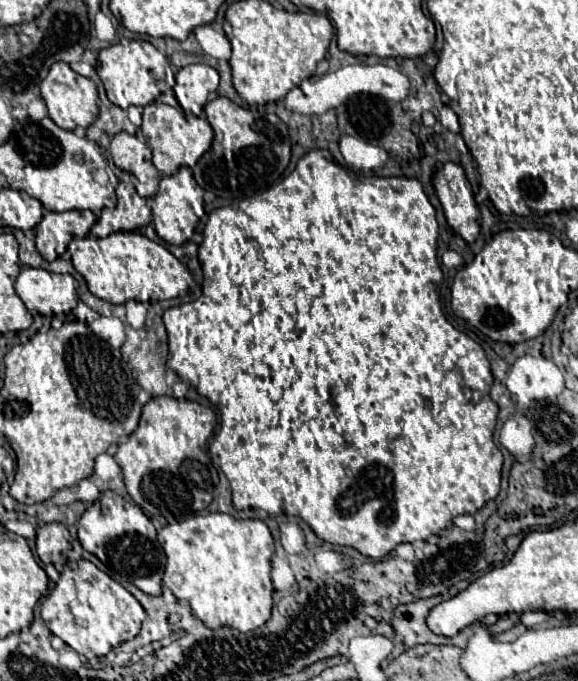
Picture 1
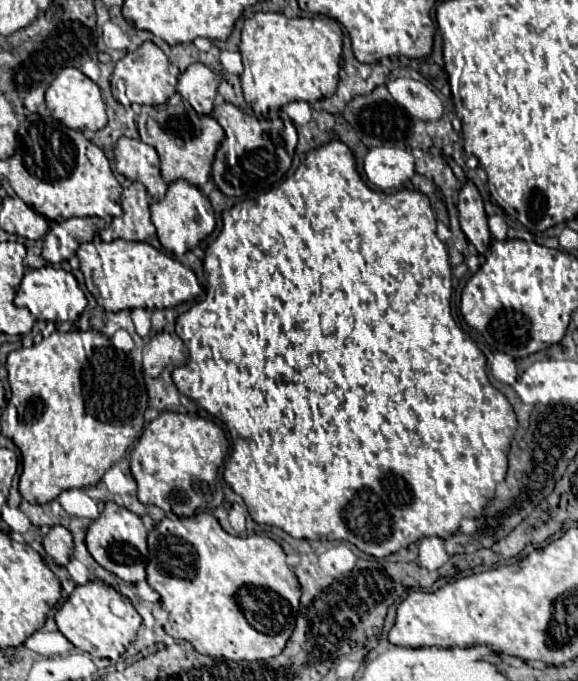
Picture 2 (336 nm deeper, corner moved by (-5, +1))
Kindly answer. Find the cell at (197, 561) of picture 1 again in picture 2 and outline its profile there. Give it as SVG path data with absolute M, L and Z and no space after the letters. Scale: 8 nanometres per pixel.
M197 514L197 516L191 516L191 518L163 518L157 526L151 528L149 532L149 538L147 538L147 546L149 546L149 562L147 562L147 582L149 586L161 596L161 606L169 612L169 634L173 638L181 638L181 640L187 640L199 654L203 656L209 656L211 658L225 658L229 662L251 661L253 660L265 660L273 654L281 654L281 650L285 648L287 640L291 638L293 634L293 626L295 626L295 620L297 620L297 610L299 610L299 598L301 598L301 586L297 582L297 576L293 574L293 570L285 564L285 552L283 548L267 538L267 536L231 536L227 534L217 518L213 514Z

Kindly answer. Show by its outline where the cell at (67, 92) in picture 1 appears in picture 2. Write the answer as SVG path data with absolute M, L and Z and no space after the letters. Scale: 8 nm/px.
M63 68L61 70L61 74L47 88L45 102L47 102L47 110L51 112L51 116L57 118L61 124L73 128L73 130L91 130L91 132L97 132L107 122L105 102L101 98L99 86L93 80L89 80L77 68Z

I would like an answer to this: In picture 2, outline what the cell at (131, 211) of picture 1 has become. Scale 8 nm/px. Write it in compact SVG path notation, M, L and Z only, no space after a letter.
M133 182L121 194L123 215L114 218L111 224L101 230L99 235L105 242L117 238L127 241L145 241L156 234L151 221L150 201L147 190L141 182Z

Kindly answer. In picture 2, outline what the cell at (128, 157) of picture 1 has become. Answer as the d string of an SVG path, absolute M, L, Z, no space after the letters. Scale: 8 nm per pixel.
M119 138L115 148L117 172L129 180L139 180L151 200L159 202L167 191L167 184L159 172L159 156L153 146L131 138Z

